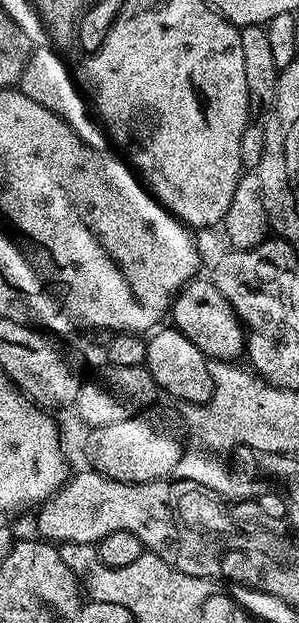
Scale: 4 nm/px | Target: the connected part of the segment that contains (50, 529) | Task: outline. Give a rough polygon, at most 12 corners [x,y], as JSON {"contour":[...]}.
{"contour":[[71,474],[37,508],[55,545],[132,533],[163,552],[168,486]]}

